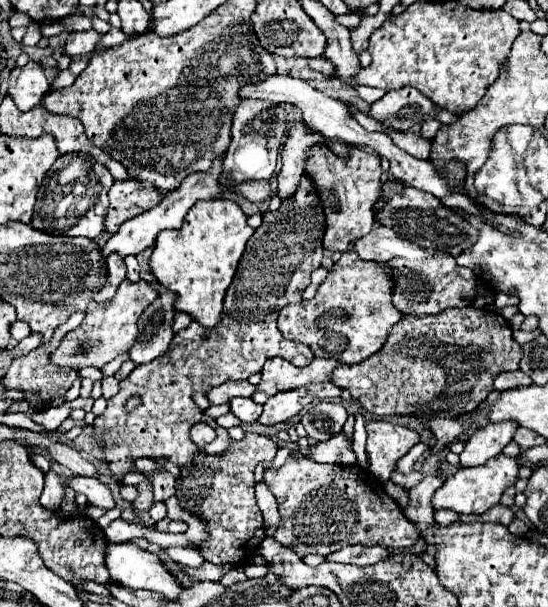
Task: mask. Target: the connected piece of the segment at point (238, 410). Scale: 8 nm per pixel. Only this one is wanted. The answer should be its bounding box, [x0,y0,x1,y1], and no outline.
[228,398,262,422]

